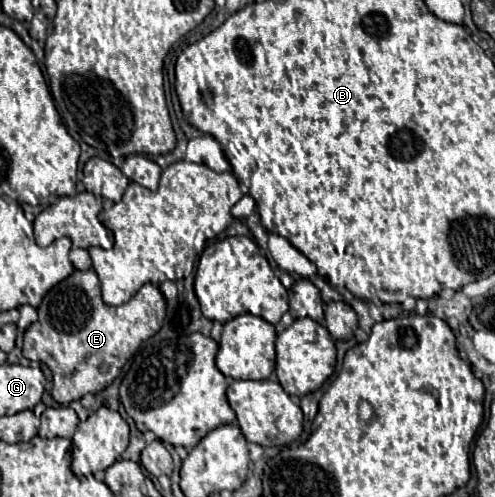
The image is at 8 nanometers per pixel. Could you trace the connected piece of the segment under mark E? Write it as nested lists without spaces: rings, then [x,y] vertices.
[[[75,270],[45,294],[37,312],[37,322],[25,330],[23,356],[49,366],[53,374],[51,396],[69,406],[69,402],[81,400],[87,392],[97,394],[107,388],[141,342],[159,332],[165,318],[165,298],[159,286],[145,284],[129,302],[107,306],[101,298],[95,270]]]

